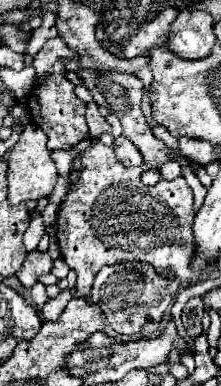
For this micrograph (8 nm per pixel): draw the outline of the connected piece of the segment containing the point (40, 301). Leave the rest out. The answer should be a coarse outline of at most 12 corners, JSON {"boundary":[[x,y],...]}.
{"boundary":[[36,282],[30,290],[32,304],[42,308],[46,296],[44,284]]}

